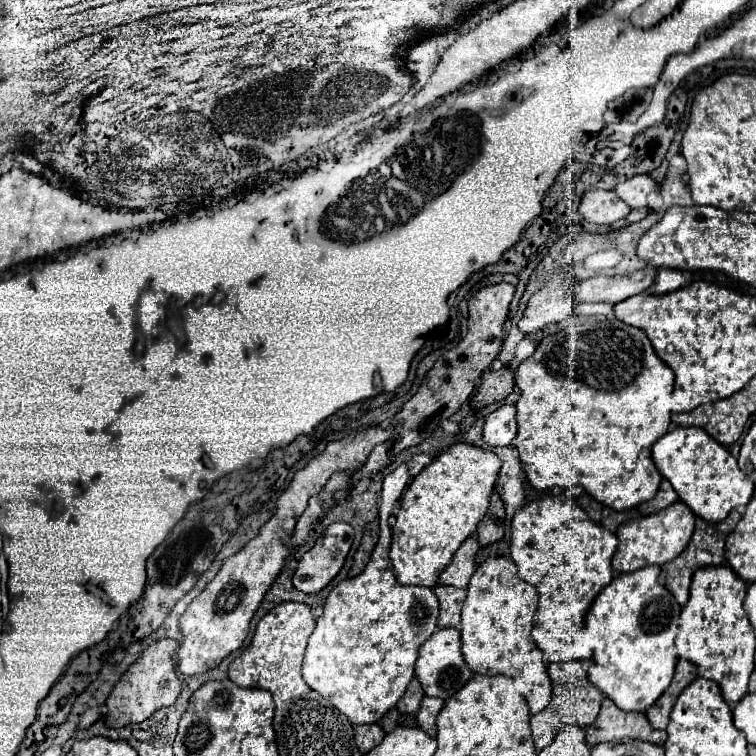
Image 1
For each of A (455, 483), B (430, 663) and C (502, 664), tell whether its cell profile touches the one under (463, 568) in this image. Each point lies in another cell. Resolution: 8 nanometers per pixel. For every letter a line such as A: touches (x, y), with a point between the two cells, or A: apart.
A: touches (452, 557)
B: apart
C: touches (471, 577)

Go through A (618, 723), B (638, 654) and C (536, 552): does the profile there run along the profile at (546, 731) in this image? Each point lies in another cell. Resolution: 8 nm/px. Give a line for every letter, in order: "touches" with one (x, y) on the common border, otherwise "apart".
A: touches (598, 714)
B: touches (591, 681)
C: touches (562, 661)

